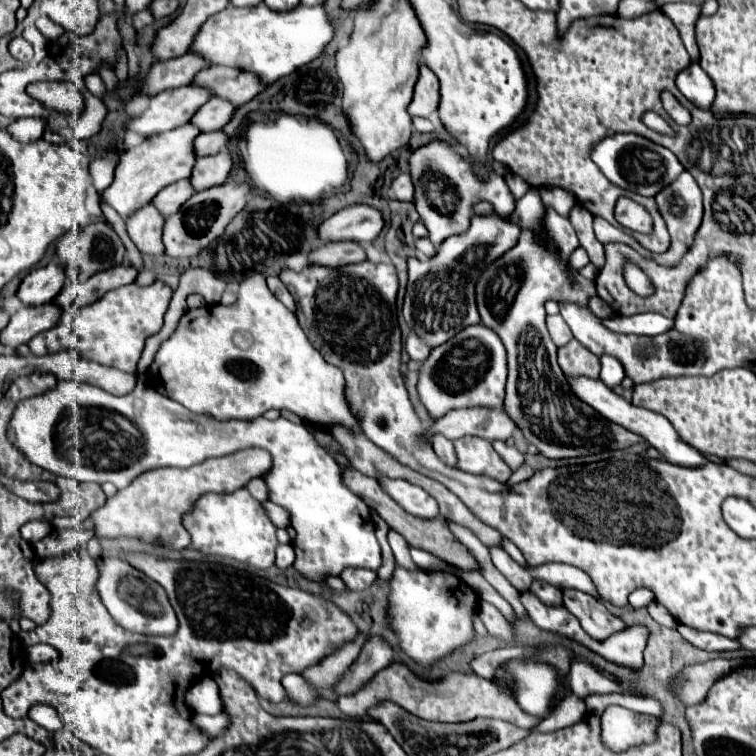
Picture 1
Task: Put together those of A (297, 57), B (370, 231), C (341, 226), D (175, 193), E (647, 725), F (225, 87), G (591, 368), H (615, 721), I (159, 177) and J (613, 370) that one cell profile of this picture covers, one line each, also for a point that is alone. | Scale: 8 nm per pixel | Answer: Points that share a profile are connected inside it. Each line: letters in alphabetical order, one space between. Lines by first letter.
A
B C
D
E H
F
G
I
J

